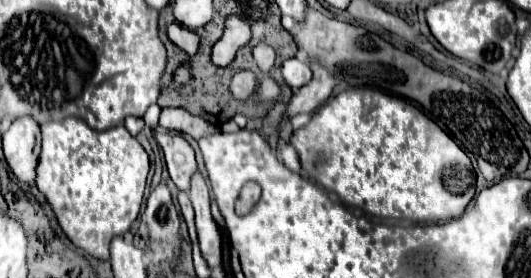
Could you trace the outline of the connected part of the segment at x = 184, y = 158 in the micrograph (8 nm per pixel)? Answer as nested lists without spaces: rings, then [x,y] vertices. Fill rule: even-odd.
[[[155,130],[153,135],[157,139],[157,143],[163,147],[171,179],[175,181],[175,185],[181,191],[187,191],[189,189],[189,175],[197,169],[193,147],[181,135],[158,133]]]

